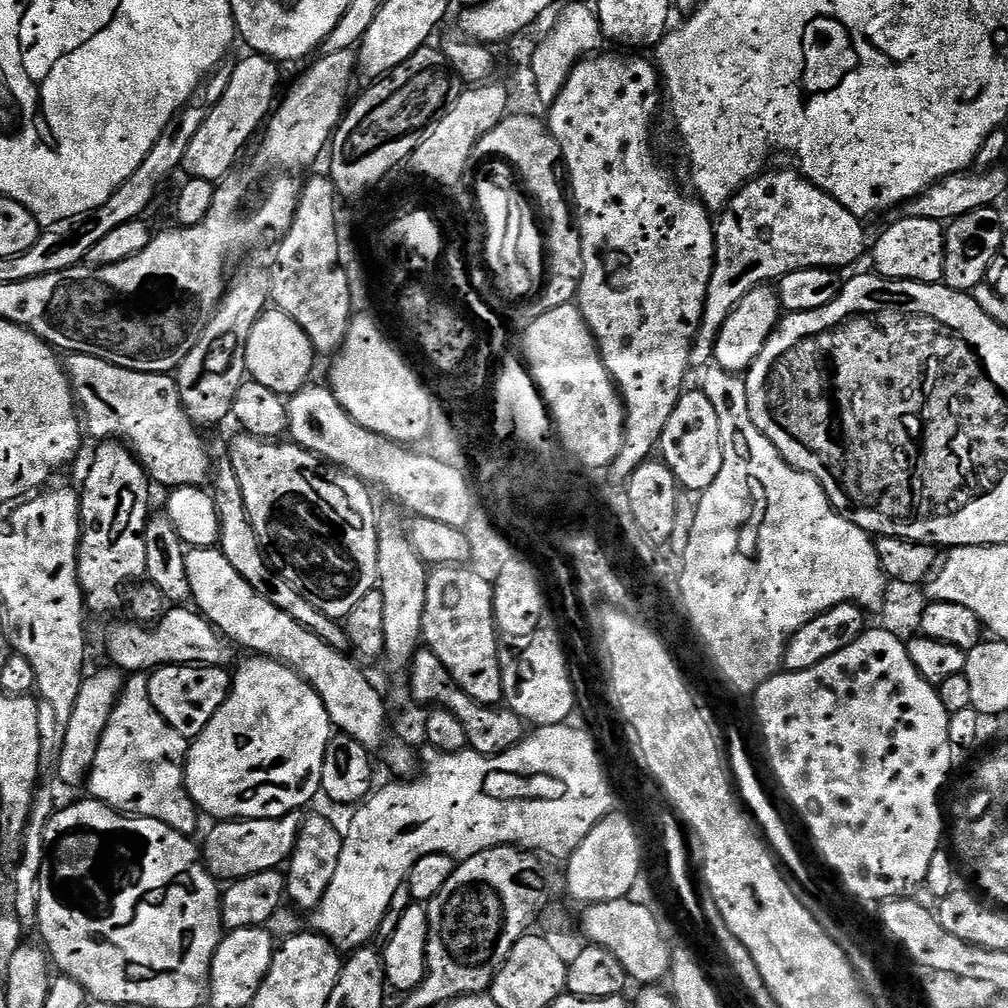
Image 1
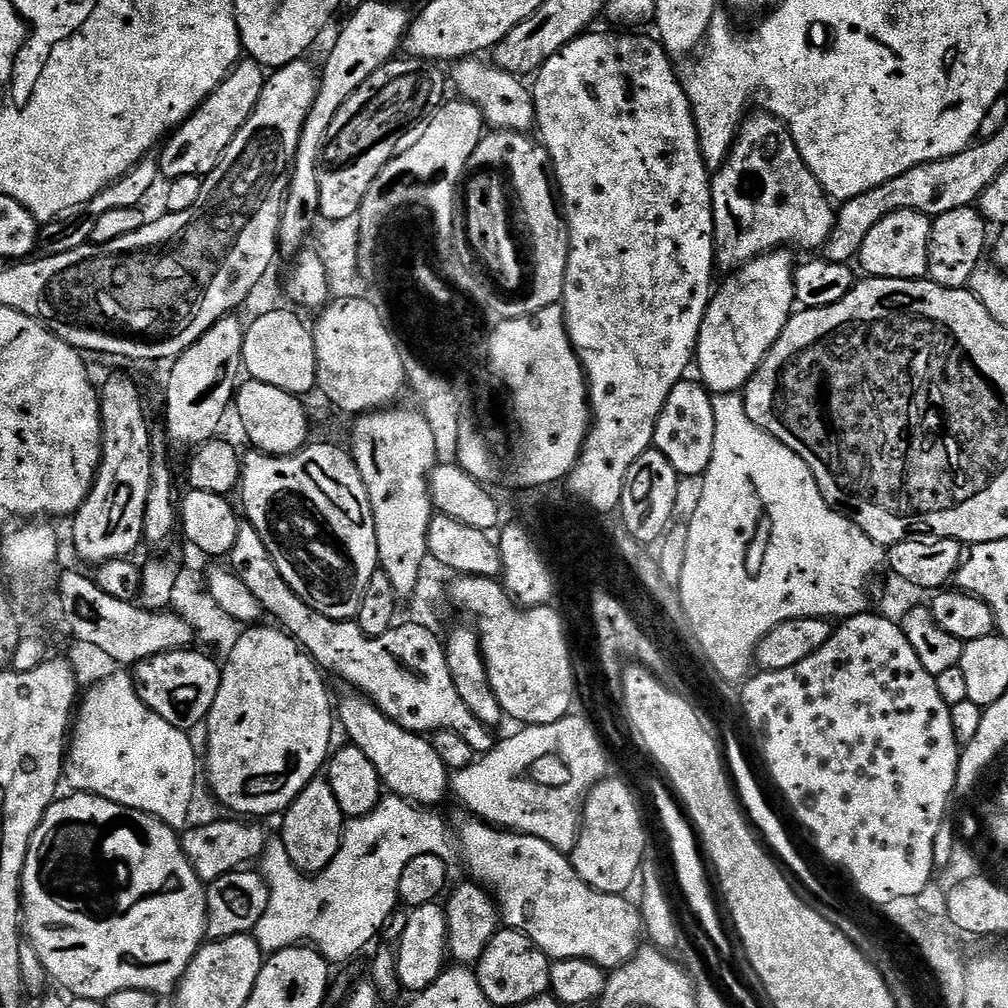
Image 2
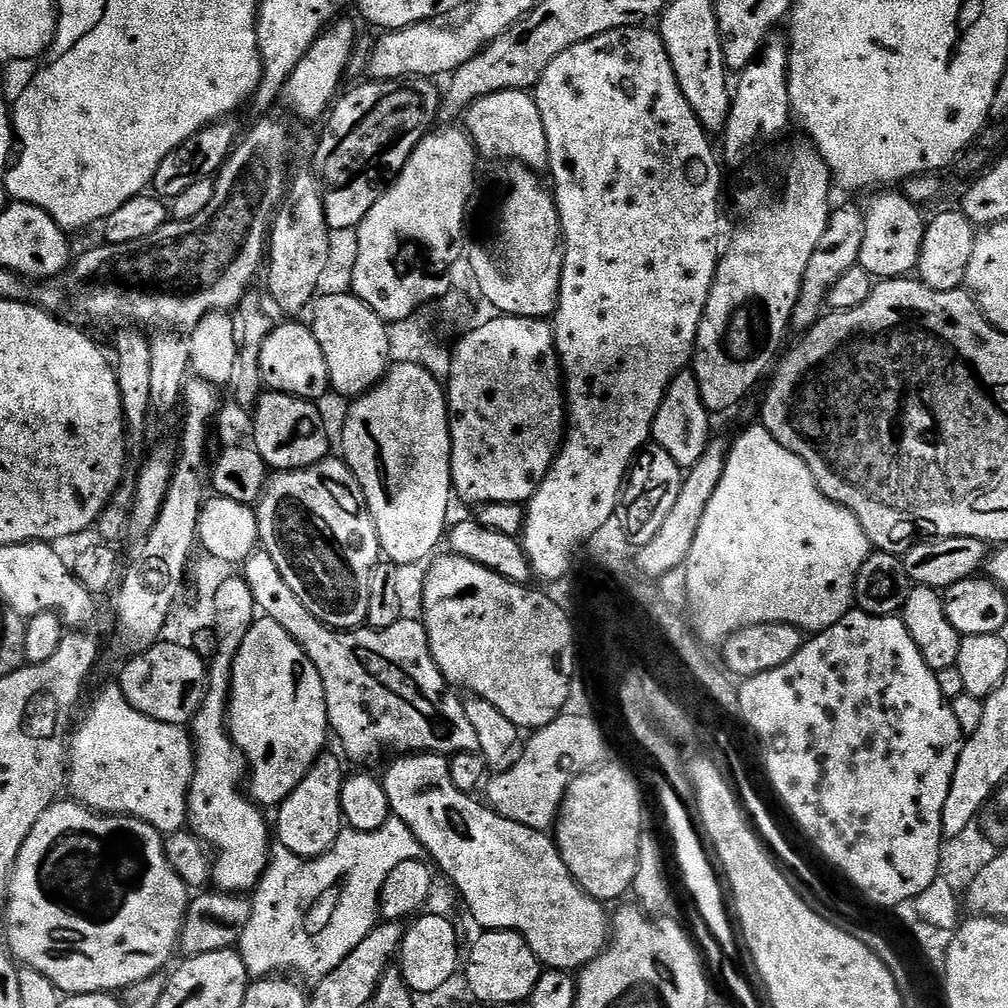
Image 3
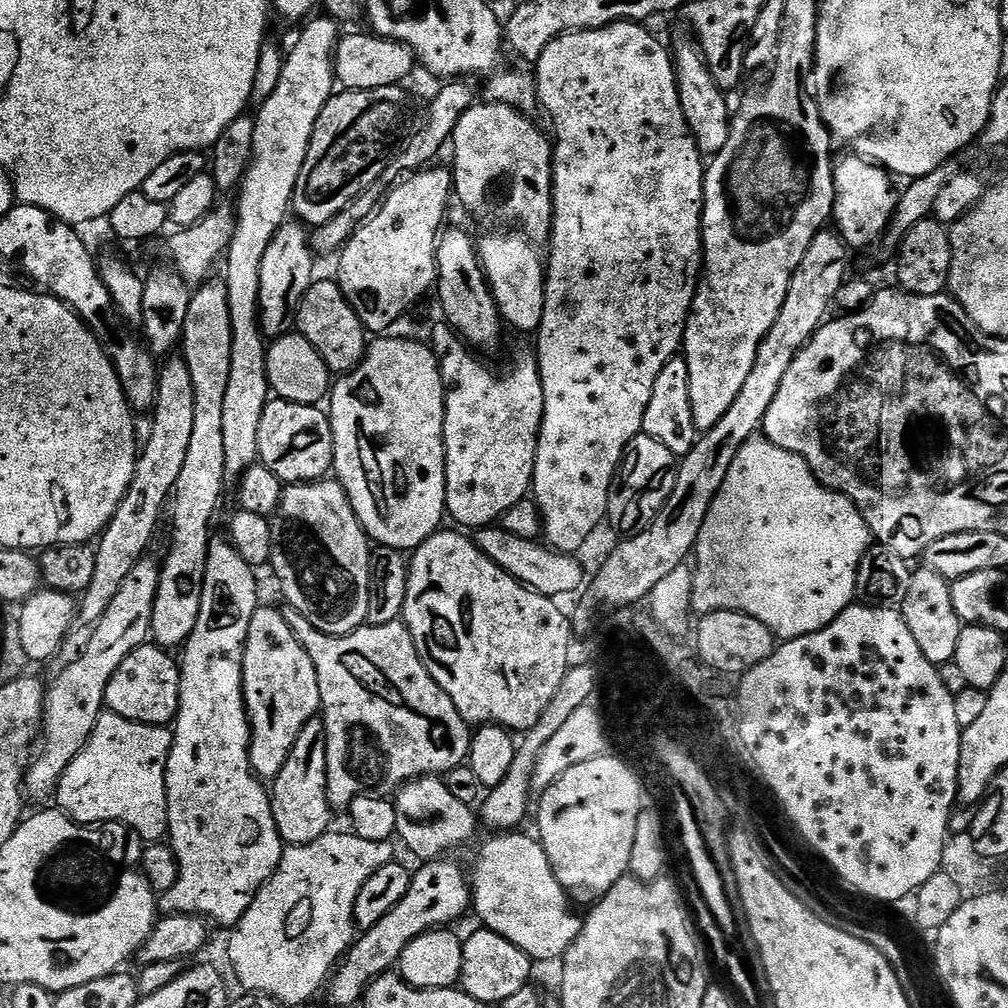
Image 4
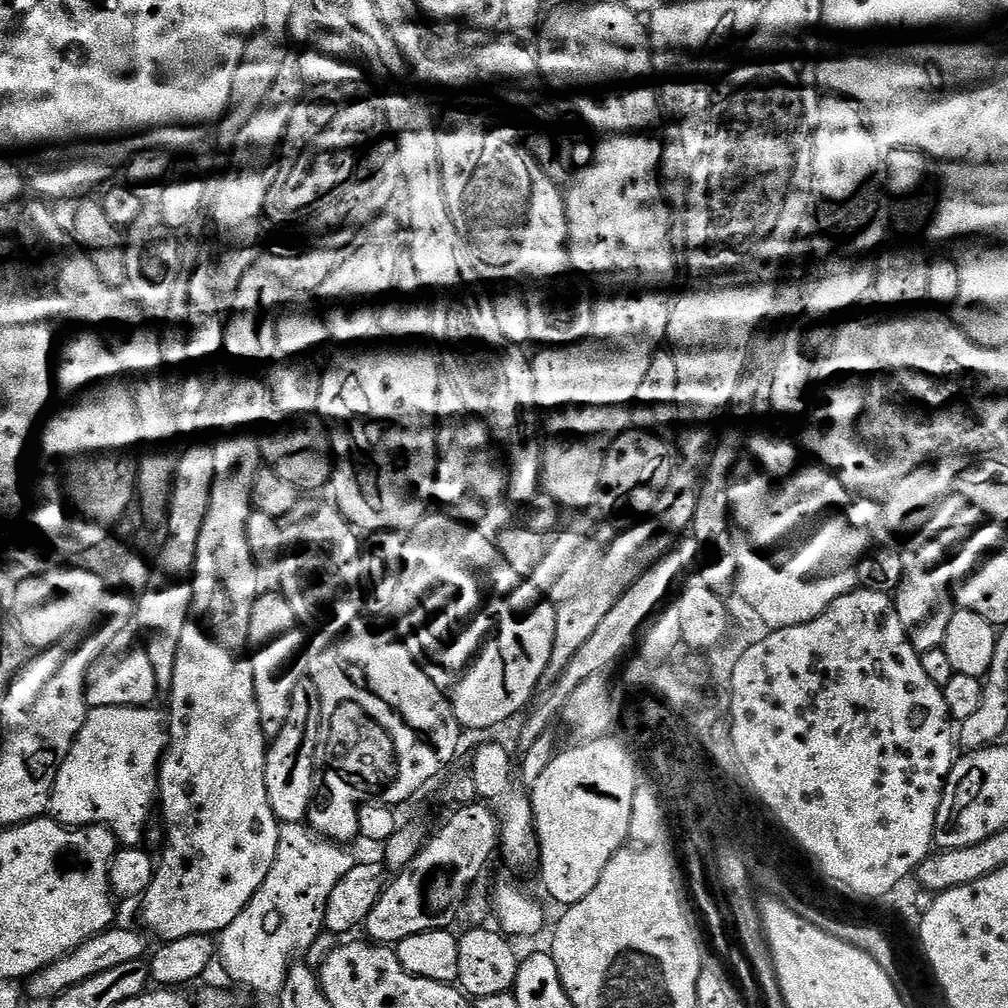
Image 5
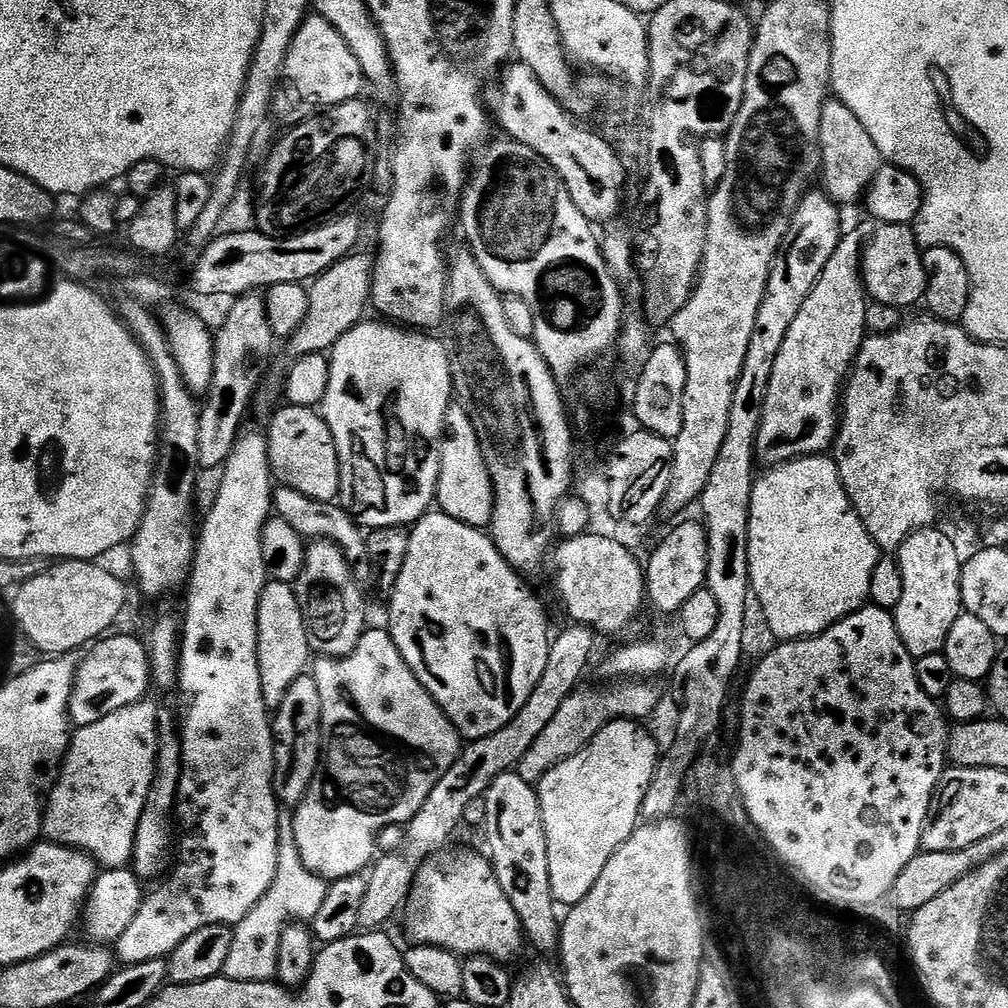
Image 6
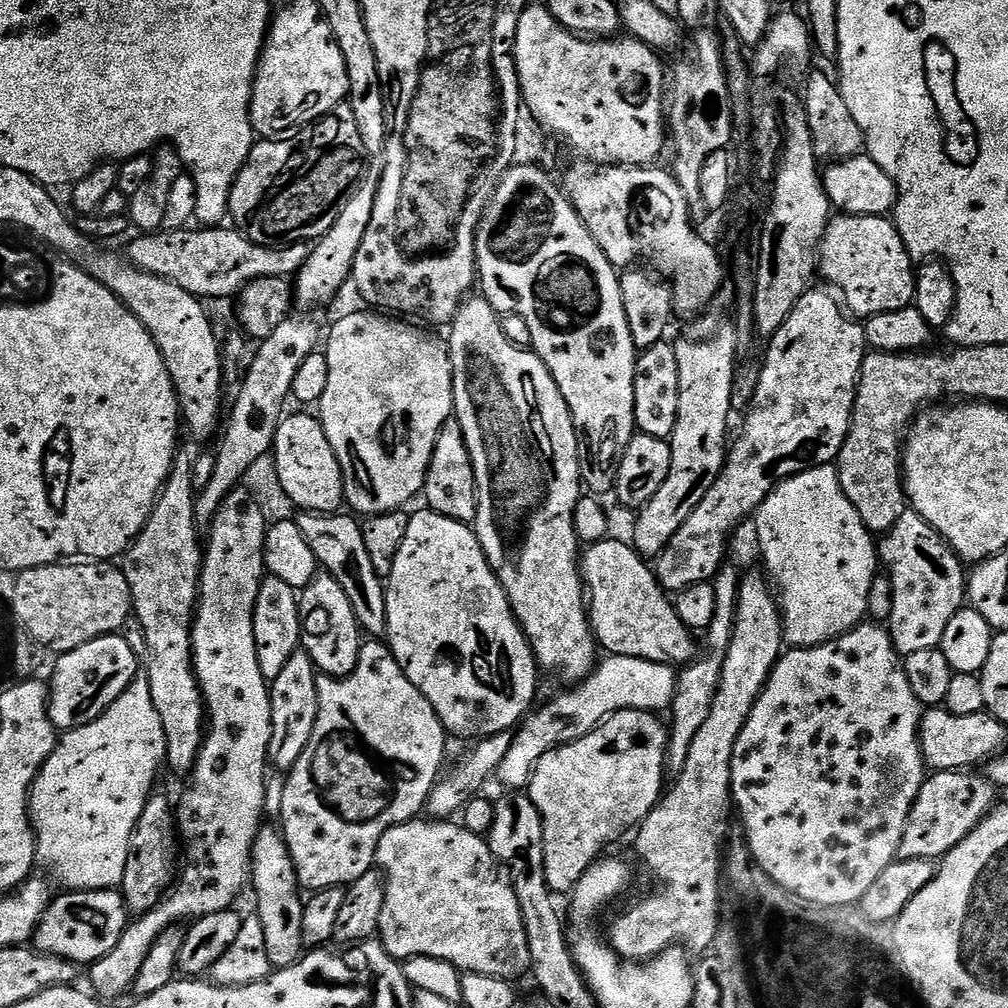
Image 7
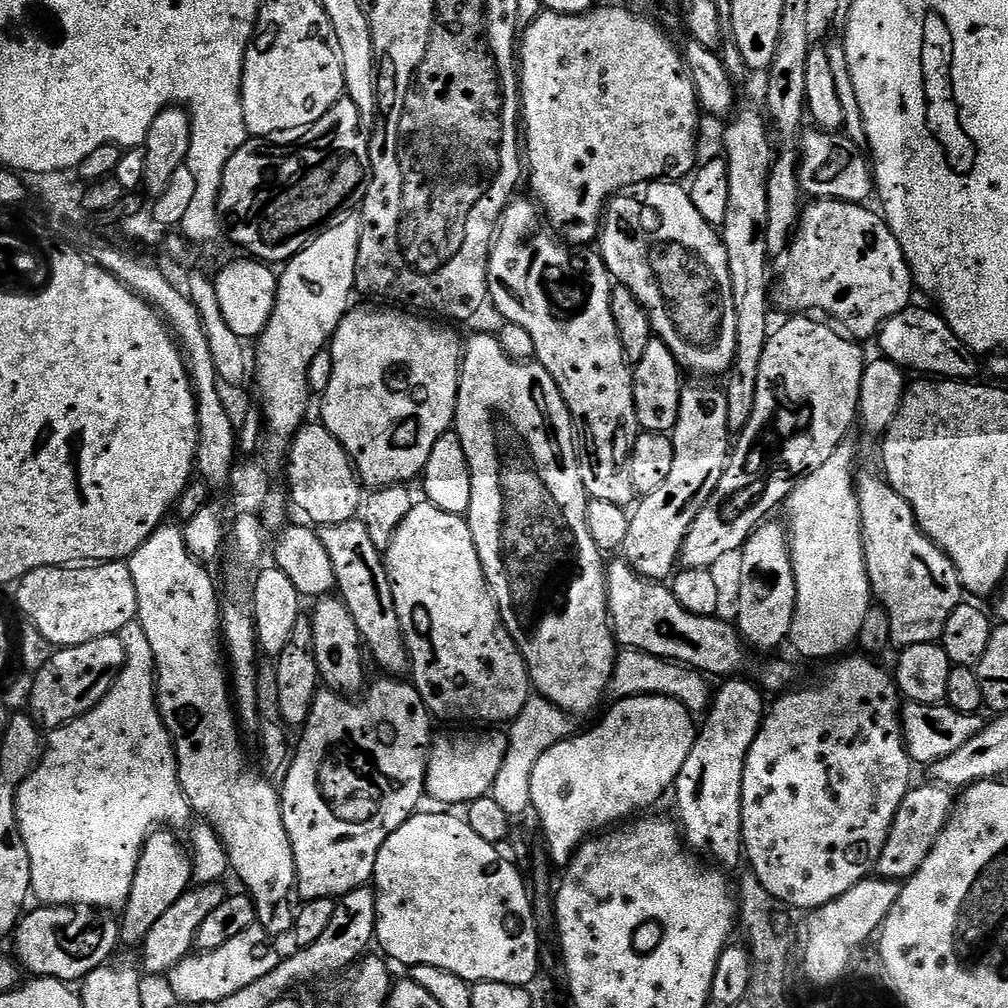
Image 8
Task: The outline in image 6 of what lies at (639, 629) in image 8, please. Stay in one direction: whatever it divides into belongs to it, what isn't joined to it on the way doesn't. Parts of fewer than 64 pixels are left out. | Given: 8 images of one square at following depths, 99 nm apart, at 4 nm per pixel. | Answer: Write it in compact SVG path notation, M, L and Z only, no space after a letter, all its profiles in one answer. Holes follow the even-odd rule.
M591 534L569 536L560 543L555 545L550 561L552 576L556 579L556 596L569 621L584 625L601 637L626 631L635 622L636 615L646 608L644 568L641 561L640 564L636 561L637 553L618 542Z

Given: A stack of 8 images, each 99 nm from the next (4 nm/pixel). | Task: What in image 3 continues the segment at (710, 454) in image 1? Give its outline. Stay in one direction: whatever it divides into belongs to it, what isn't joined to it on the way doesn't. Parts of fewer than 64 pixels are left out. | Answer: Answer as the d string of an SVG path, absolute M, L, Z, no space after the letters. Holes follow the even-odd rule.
M692 370L679 372L664 392L662 402L658 406L658 414L652 423L651 439L659 448L666 450L674 462L678 462L681 470L689 470L702 458L713 435L710 413L702 402L700 387L696 381L696 373Z

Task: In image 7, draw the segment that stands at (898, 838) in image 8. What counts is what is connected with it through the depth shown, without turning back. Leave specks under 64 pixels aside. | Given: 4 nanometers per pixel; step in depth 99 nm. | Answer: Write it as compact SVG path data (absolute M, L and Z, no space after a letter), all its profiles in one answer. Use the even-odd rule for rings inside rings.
M968 770L932 772L925 779L902 834L899 859L939 861L950 850L954 850L954 846L958 846L958 842L970 835L989 812L997 807L996 785L983 775L972 775L976 774Z

